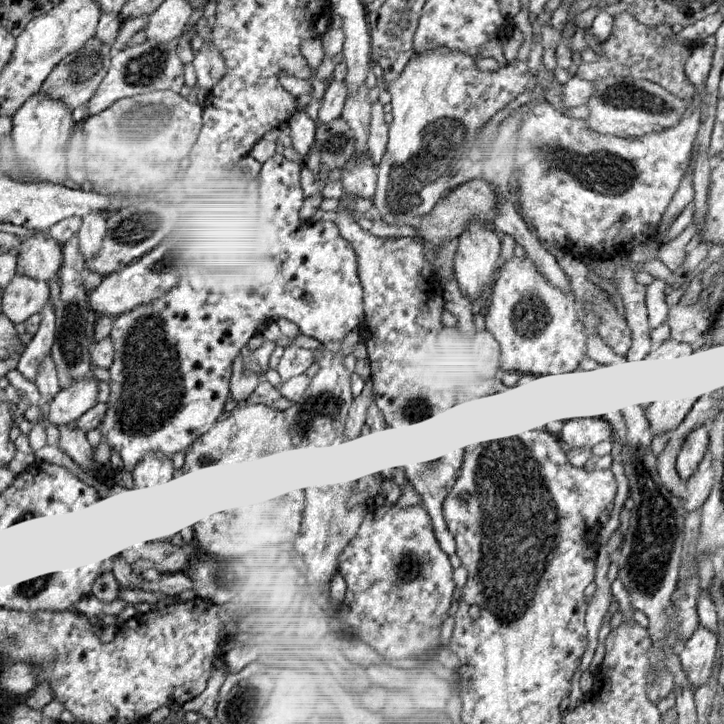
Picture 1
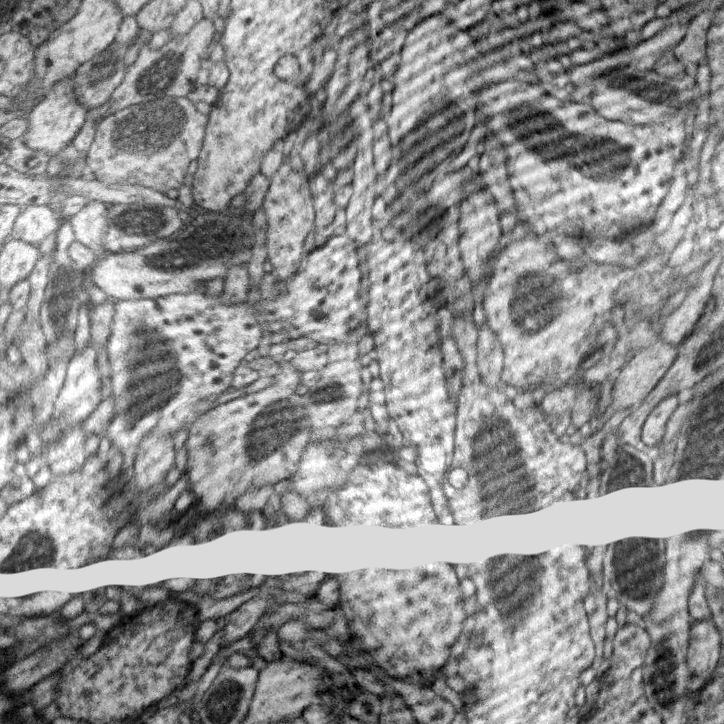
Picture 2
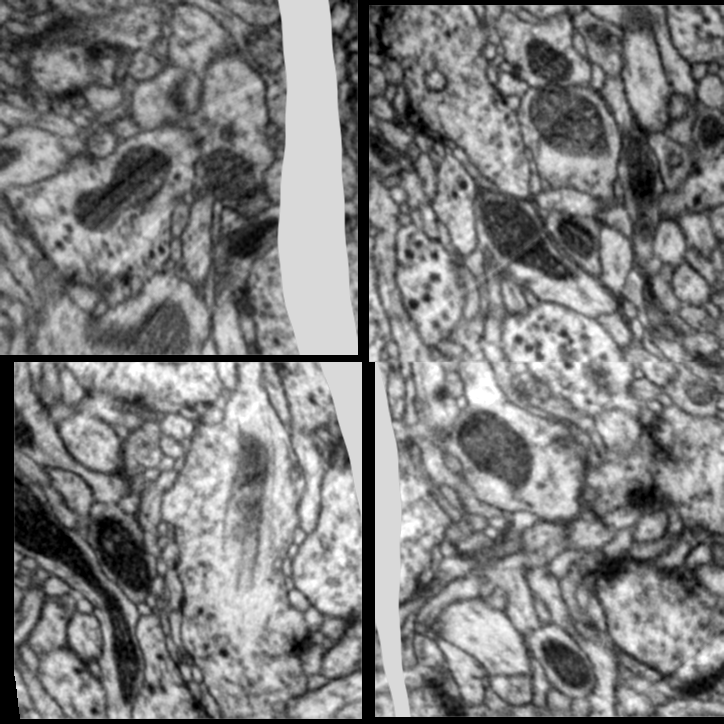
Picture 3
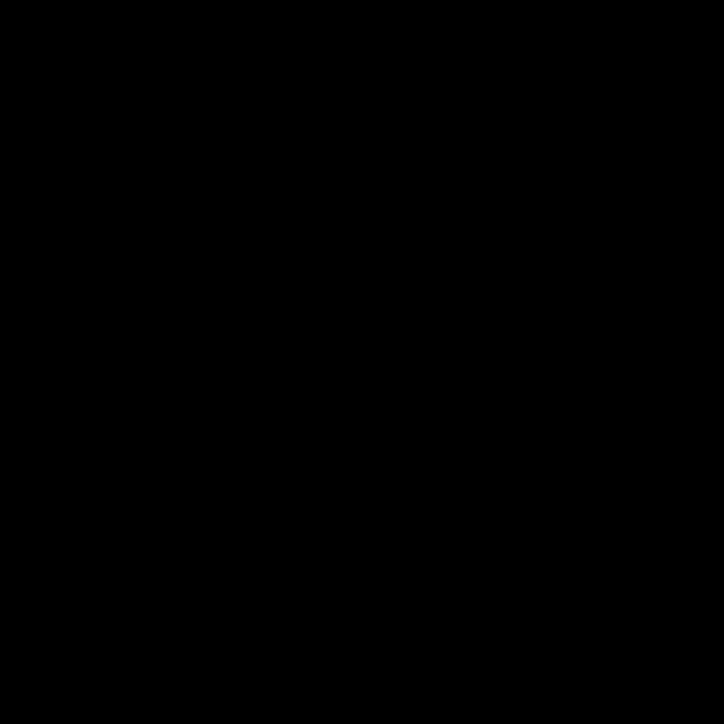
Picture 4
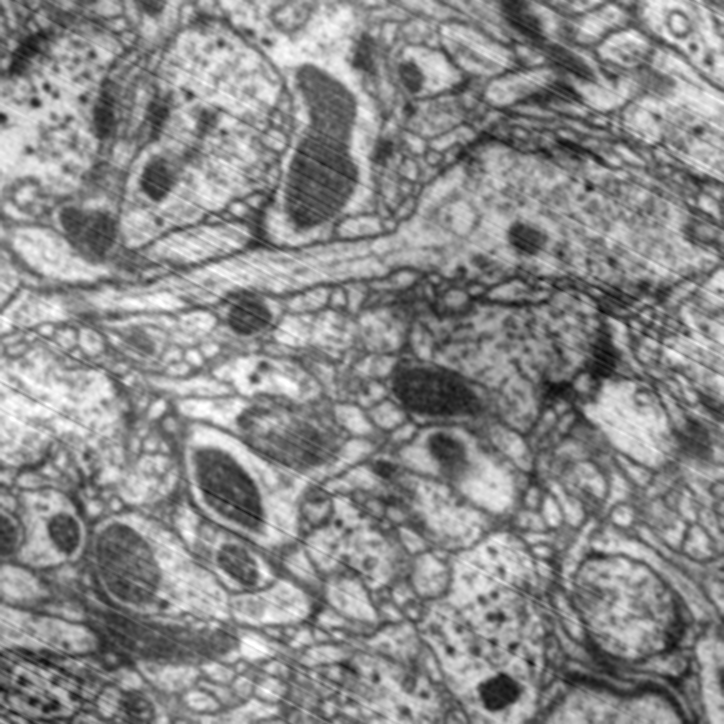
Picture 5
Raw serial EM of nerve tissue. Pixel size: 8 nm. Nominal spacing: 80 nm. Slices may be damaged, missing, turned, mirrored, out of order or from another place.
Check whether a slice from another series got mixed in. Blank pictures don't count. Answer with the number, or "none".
none

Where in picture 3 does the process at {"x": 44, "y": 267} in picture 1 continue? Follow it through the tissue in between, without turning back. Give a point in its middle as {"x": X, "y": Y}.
{"x": 669, "y": 244}

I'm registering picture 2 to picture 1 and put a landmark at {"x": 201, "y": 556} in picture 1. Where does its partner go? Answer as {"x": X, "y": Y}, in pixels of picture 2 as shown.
{"x": 188, "y": 507}

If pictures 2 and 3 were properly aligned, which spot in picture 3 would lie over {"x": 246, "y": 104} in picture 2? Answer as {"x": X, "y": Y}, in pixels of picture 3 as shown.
{"x": 475, "y": 104}

